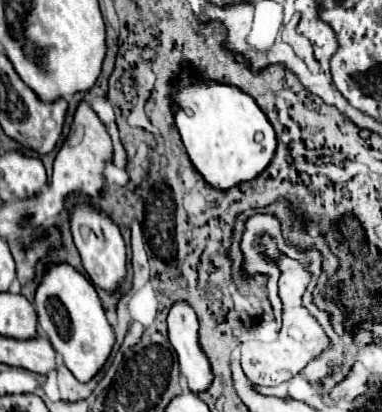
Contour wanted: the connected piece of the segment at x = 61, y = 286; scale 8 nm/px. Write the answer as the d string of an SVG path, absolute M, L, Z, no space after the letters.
M68 262L48 264L36 288L34 306L40 328L52 342L54 350L62 356L66 368L80 382L88 382L104 366L114 344L114 332L106 320L96 288Z

